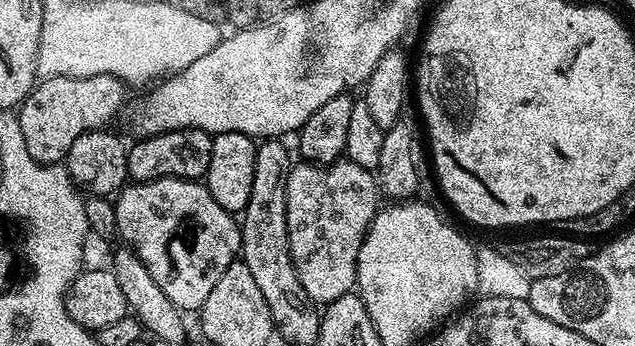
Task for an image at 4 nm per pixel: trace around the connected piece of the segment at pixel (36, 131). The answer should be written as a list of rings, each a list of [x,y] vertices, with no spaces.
[[[99,74],[87,78],[75,78],[74,76],[46,76],[40,82],[33,85],[29,96],[16,109],[19,118],[19,126],[23,129],[23,138],[27,142],[27,150],[31,158],[40,164],[60,164],[66,159],[71,150],[71,142],[79,138],[85,132],[105,130],[109,124],[121,112],[125,104],[125,91],[127,85],[124,80]]]

